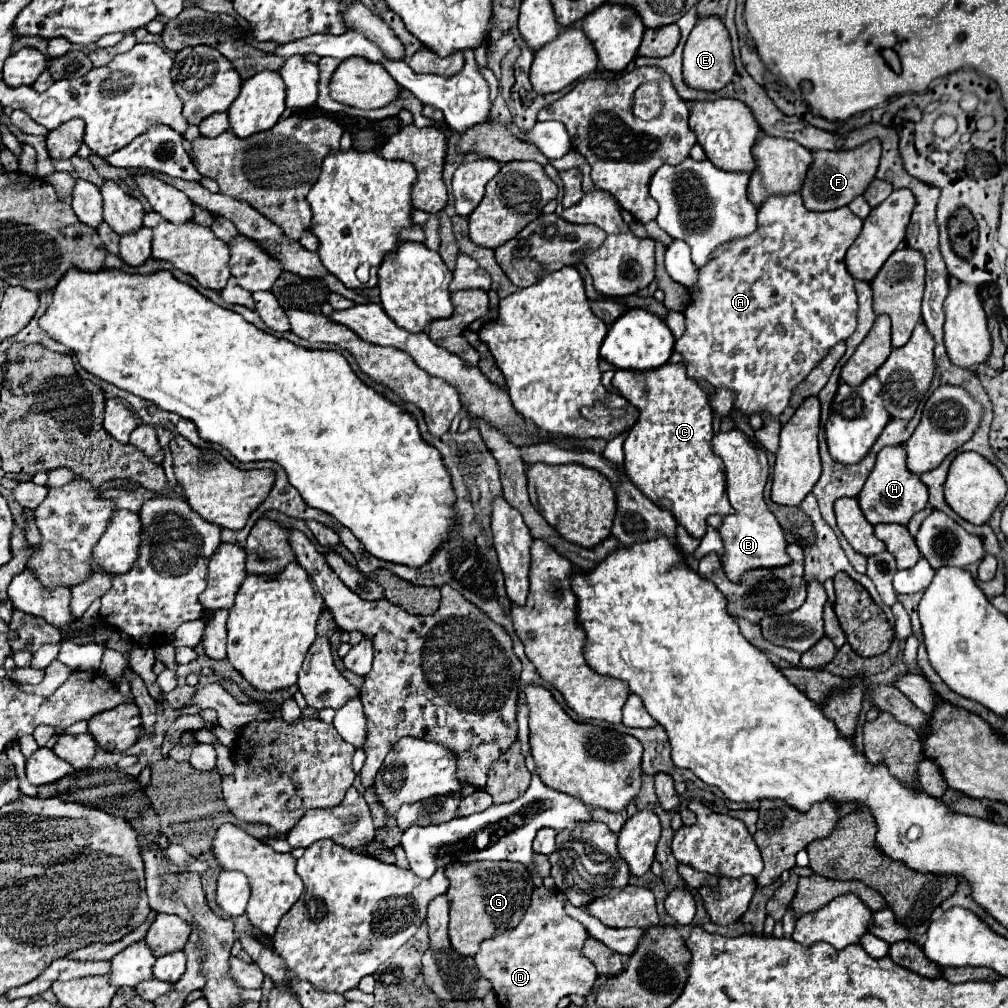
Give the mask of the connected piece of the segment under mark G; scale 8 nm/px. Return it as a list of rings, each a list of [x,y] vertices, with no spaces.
[[[456,861],[446,867],[446,877],[450,881],[446,891],[450,901],[450,941],[460,955],[474,955],[484,939],[514,929],[522,921],[534,891],[530,871],[512,861]]]

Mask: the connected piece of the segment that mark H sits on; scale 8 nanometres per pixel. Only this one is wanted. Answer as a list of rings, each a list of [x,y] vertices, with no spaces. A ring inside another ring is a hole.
[[[902,445],[884,447],[878,453],[876,465],[874,465],[872,473],[866,479],[866,485],[860,491],[858,501],[860,501],[862,513],[866,515],[866,519],[872,525],[878,525],[878,523],[902,523],[902,525],[906,525],[912,519],[914,513],[918,513],[926,507],[928,489],[920,481],[918,475],[908,471],[908,467],[906,467],[906,449]]]

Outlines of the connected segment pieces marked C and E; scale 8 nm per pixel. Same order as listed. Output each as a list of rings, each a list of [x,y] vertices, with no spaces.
[[[666,363],[652,371],[616,371],[612,385],[620,395],[634,407],[638,407],[640,417],[636,425],[628,431],[624,441],[624,469],[630,481],[656,505],[672,511],[678,525],[682,525],[692,537],[702,539],[706,533],[706,519],[710,515],[726,517],[734,513],[726,495],[726,477],[722,469],[722,459],[712,453],[712,409],[708,405],[708,395],[700,389],[696,381],[686,375],[682,363]]]
[[[718,17],[698,19],[696,27],[692,29],[692,33],[684,45],[682,73],[684,73],[684,83],[688,87],[700,89],[700,91],[720,91],[722,87],[726,87],[732,81],[736,67],[734,67],[730,35]]]

